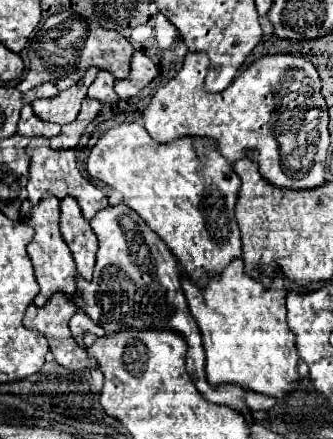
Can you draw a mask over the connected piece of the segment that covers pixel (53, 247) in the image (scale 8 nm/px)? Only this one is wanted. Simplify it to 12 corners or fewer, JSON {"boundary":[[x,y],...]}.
{"boundary":[[24,201],[20,221],[42,307],[54,293],[76,297],[76,267],[62,241],[60,201]]}

